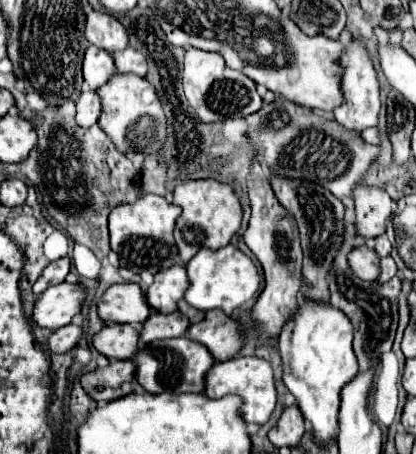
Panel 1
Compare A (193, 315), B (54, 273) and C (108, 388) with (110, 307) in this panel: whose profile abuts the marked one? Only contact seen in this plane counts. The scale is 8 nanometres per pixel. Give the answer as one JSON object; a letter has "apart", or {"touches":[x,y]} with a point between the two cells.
{"A":"apart","B":"apart","C":"apart"}

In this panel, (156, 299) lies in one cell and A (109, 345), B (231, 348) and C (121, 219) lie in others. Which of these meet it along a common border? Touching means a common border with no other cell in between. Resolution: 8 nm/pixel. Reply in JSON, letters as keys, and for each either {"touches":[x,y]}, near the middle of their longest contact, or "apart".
{"A":"apart","B":"apart","C":{"touches":[165,268]}}

